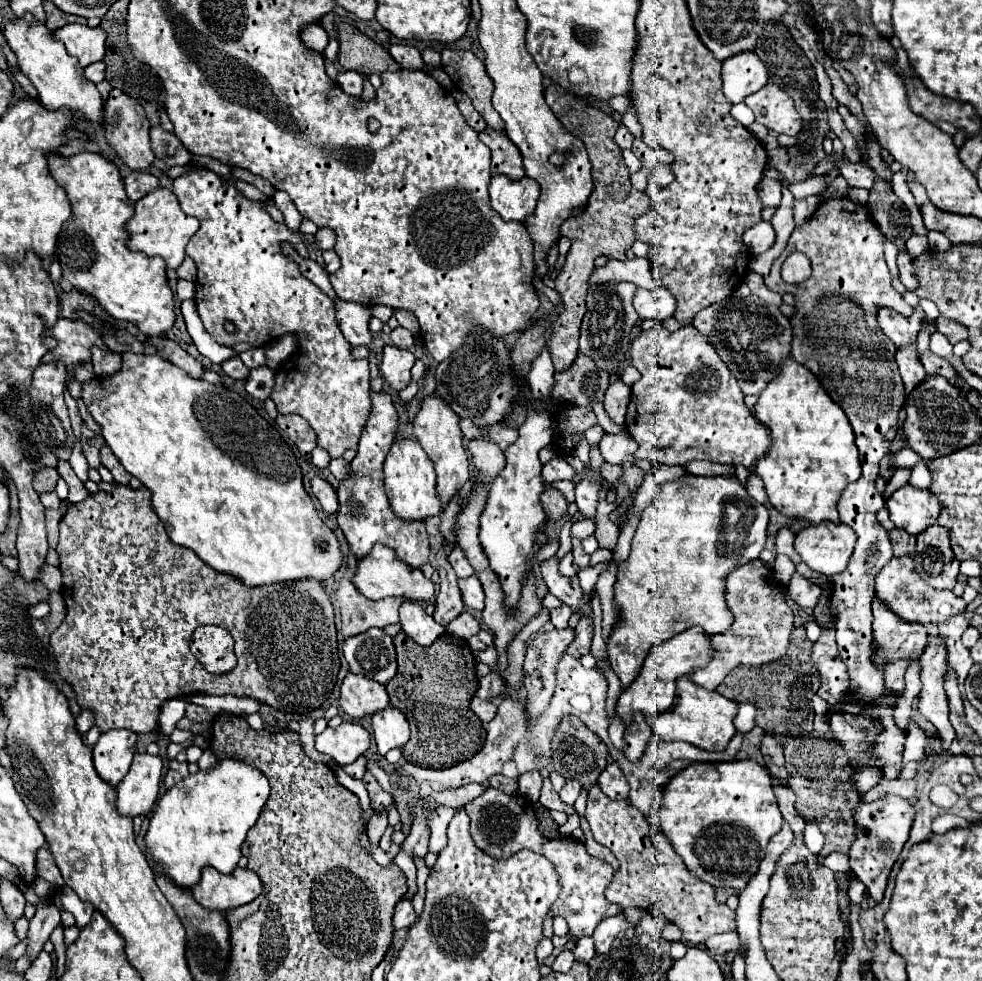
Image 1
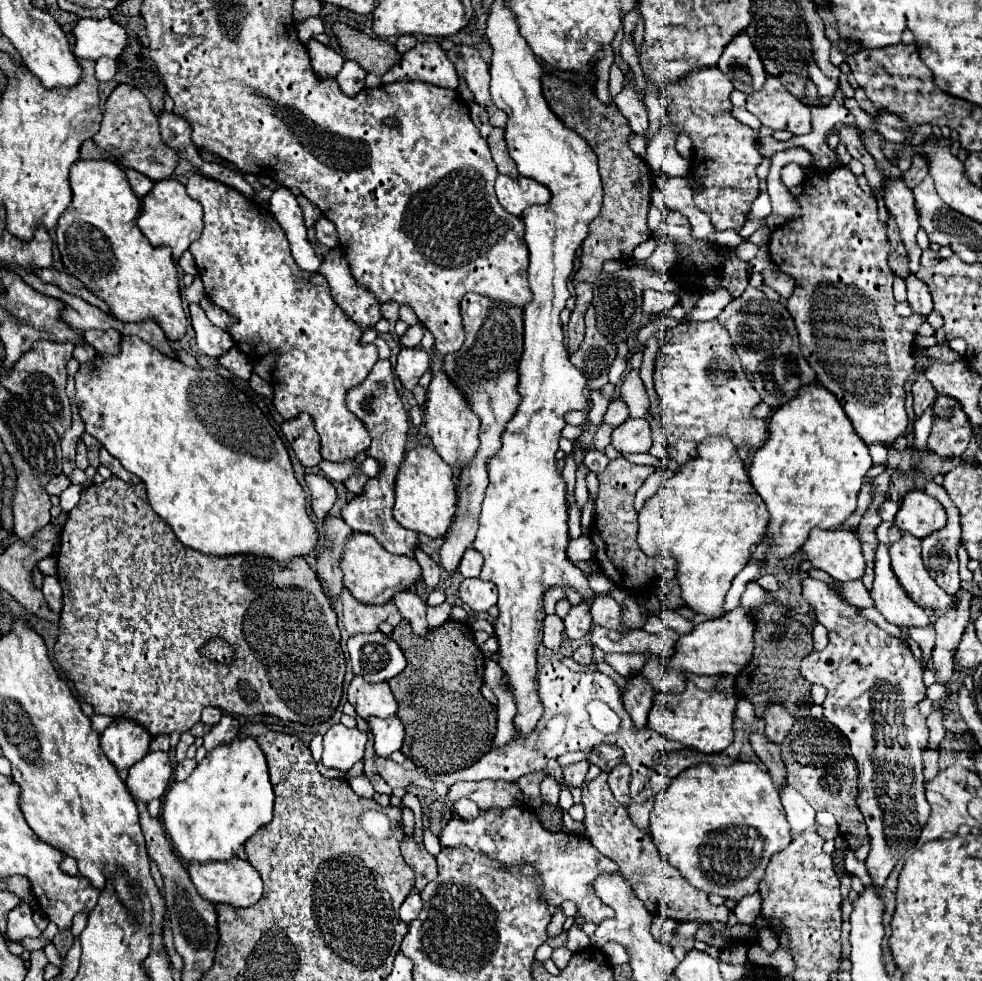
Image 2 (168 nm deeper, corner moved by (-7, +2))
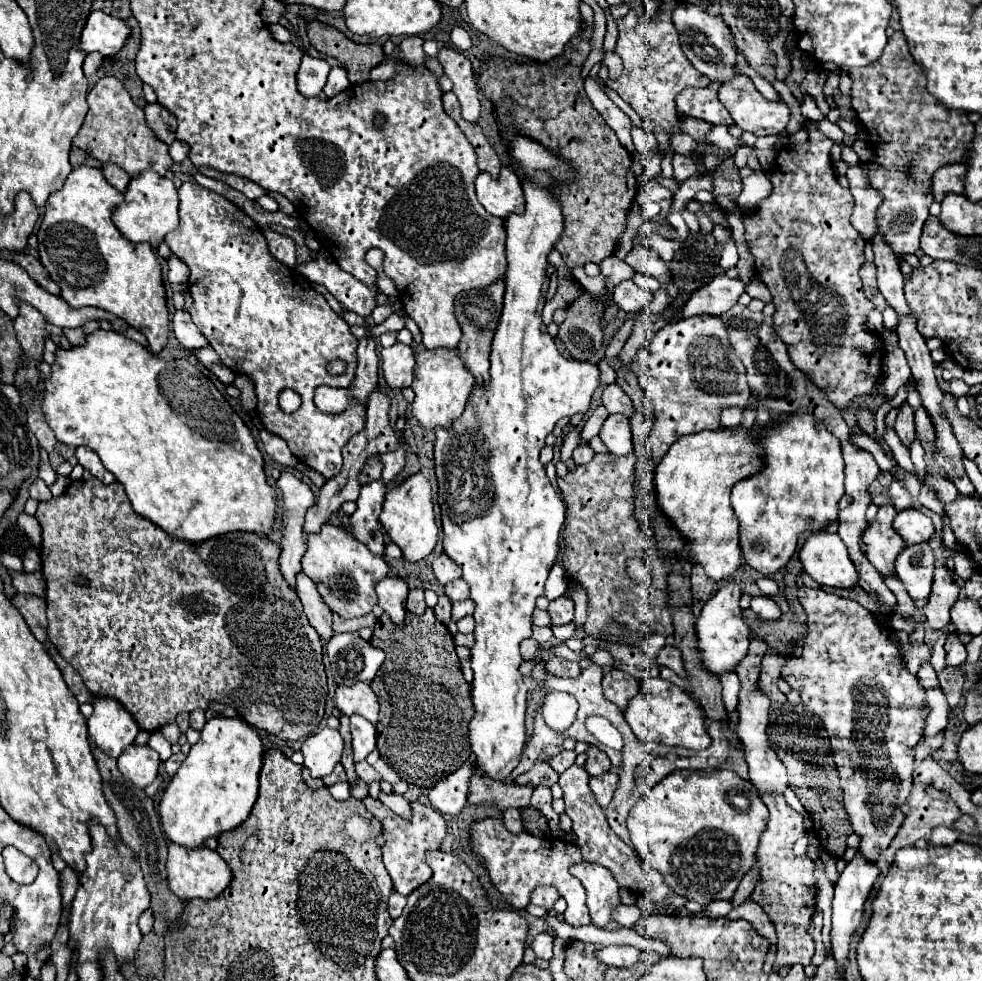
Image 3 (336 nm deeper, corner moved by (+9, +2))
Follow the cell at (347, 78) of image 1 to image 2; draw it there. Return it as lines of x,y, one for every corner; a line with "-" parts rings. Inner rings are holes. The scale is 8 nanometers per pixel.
346,60
344,68
336,76
336,82
346,96
356,96
364,88
364,78
366,78
366,72
356,62

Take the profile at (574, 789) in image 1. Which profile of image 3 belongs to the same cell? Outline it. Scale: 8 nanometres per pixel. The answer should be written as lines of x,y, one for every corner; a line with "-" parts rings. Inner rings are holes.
562,750
558,756
554,756
552,760
550,760
550,766
558,772
558,774
562,774
562,772
566,772
572,764
574,764
574,760
576,760
576,752
574,750

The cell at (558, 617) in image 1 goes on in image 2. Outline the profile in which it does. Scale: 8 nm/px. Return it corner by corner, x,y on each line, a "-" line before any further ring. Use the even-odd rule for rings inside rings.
556,614
546,616
546,620
544,620
544,646
550,650
558,650
562,646
562,632
564,632
562,620

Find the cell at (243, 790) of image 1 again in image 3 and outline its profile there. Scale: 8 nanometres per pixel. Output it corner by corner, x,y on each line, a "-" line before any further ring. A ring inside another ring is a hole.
214,716
202,728
202,738
168,782
158,802
166,836
188,850
202,848
208,838
218,838
246,822
258,798
258,772
262,766
260,736
240,718

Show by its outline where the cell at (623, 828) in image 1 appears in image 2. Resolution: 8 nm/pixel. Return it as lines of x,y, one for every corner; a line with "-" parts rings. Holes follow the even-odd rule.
600,772
594,780
582,784
582,804
586,808
586,816
582,824
586,826
588,840
610,860
618,864
620,874
632,882
634,894
644,902
648,912
656,916
668,916
676,922
696,922
696,920
722,920
726,922
730,916
730,910
720,904
714,906
708,902
708,896
702,890
696,890
690,886
684,878
680,878
680,872
670,866
666,858
660,858
660,852
656,850
656,844
648,834
638,830
632,820
628,818
626,808
612,796
608,784
606,784
606,772

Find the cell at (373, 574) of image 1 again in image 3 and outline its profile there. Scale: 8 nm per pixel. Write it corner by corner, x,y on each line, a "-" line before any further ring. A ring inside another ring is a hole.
324,524
320,534
308,536
306,554
302,556
302,570
318,584
318,590
330,610
340,614
342,618
356,618
368,614
376,604
376,582
386,578
390,572
384,558
374,556
344,528
332,524

